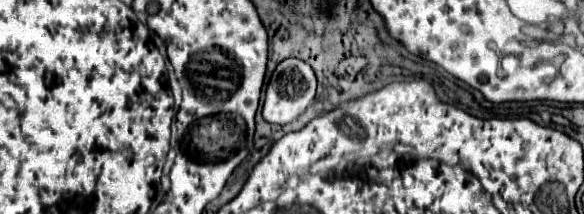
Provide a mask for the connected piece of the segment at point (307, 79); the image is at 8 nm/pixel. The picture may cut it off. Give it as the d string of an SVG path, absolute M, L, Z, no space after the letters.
M288 58L276 66L276 70L270 78L270 84L266 88L262 116L270 124L280 124L280 126L290 124L312 104L314 96L316 96L316 76L314 76L312 68L298 58Z

